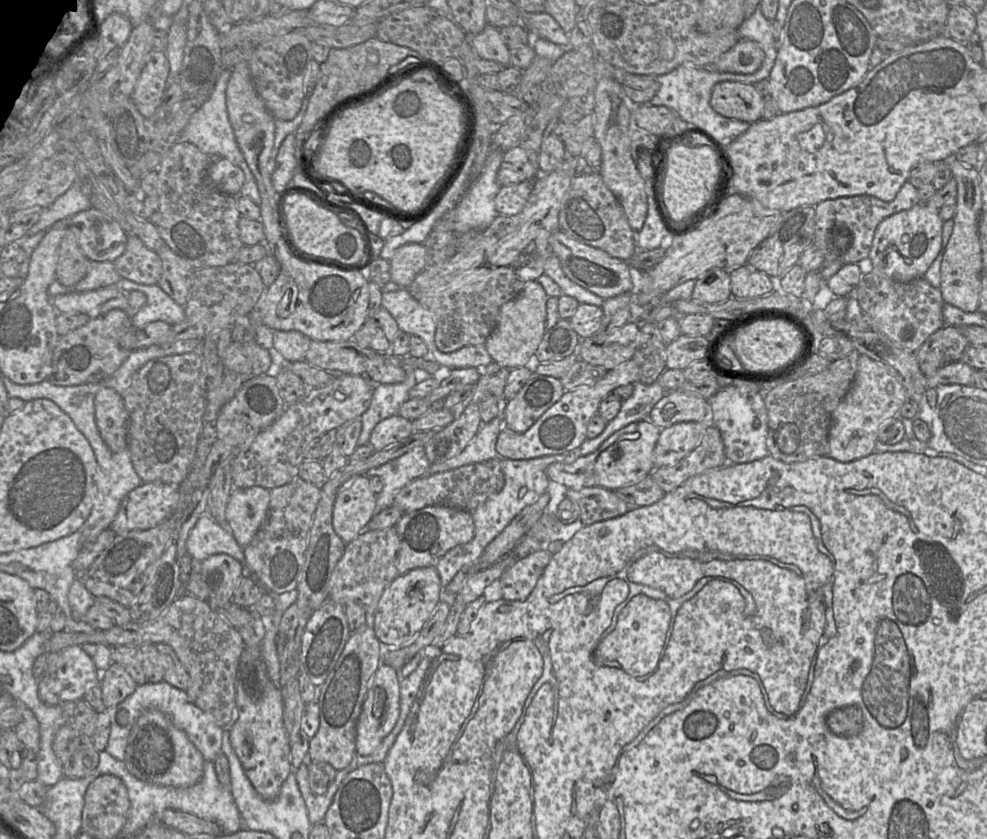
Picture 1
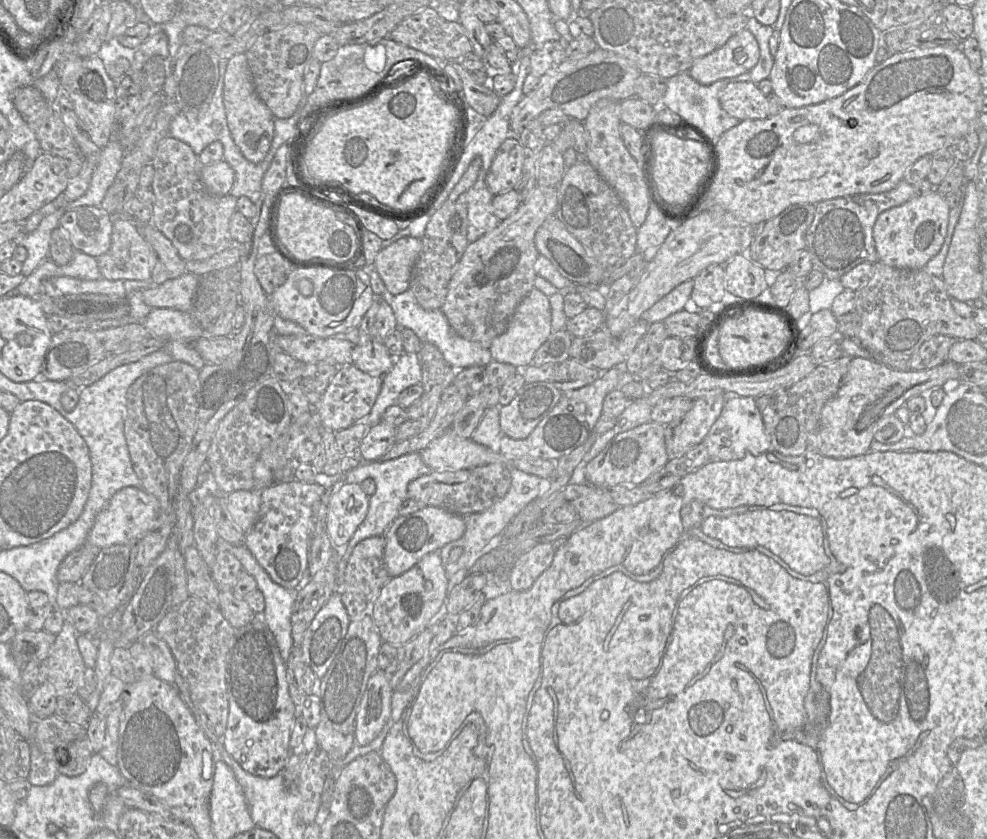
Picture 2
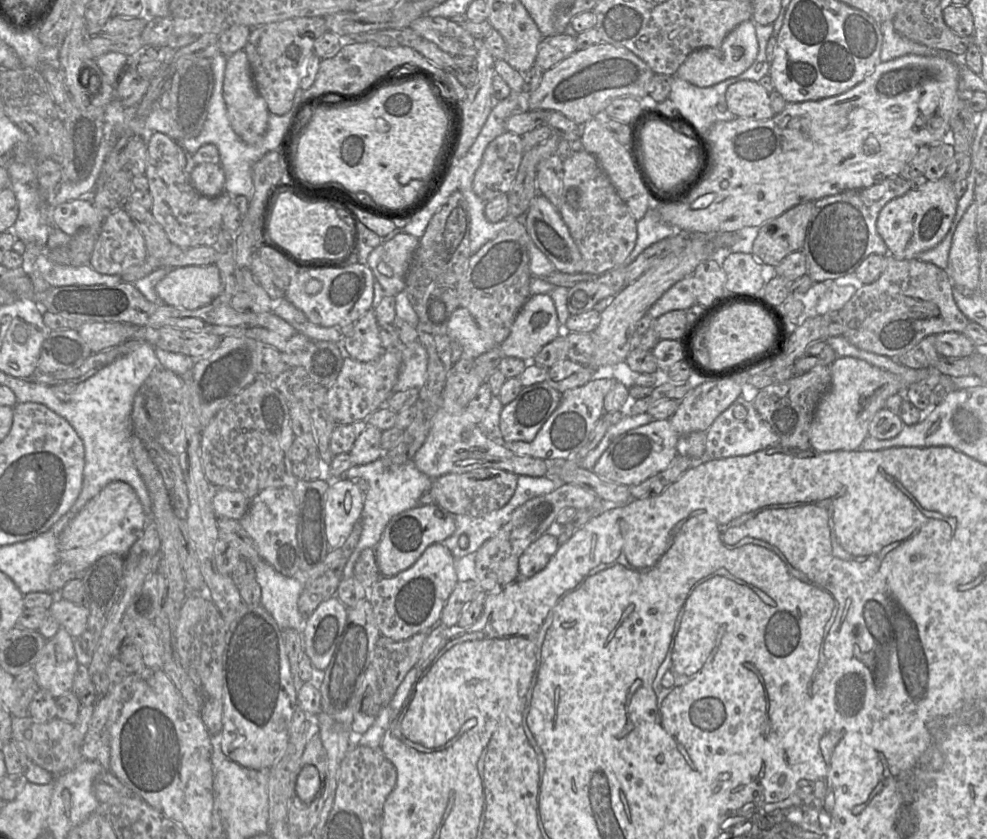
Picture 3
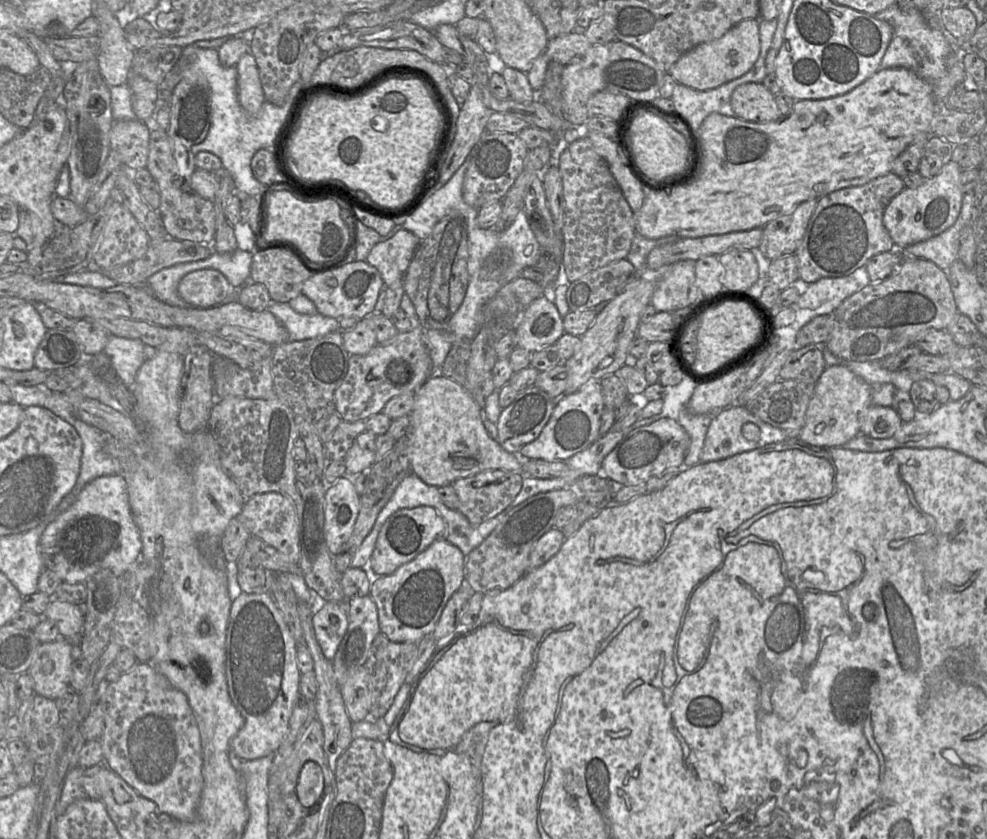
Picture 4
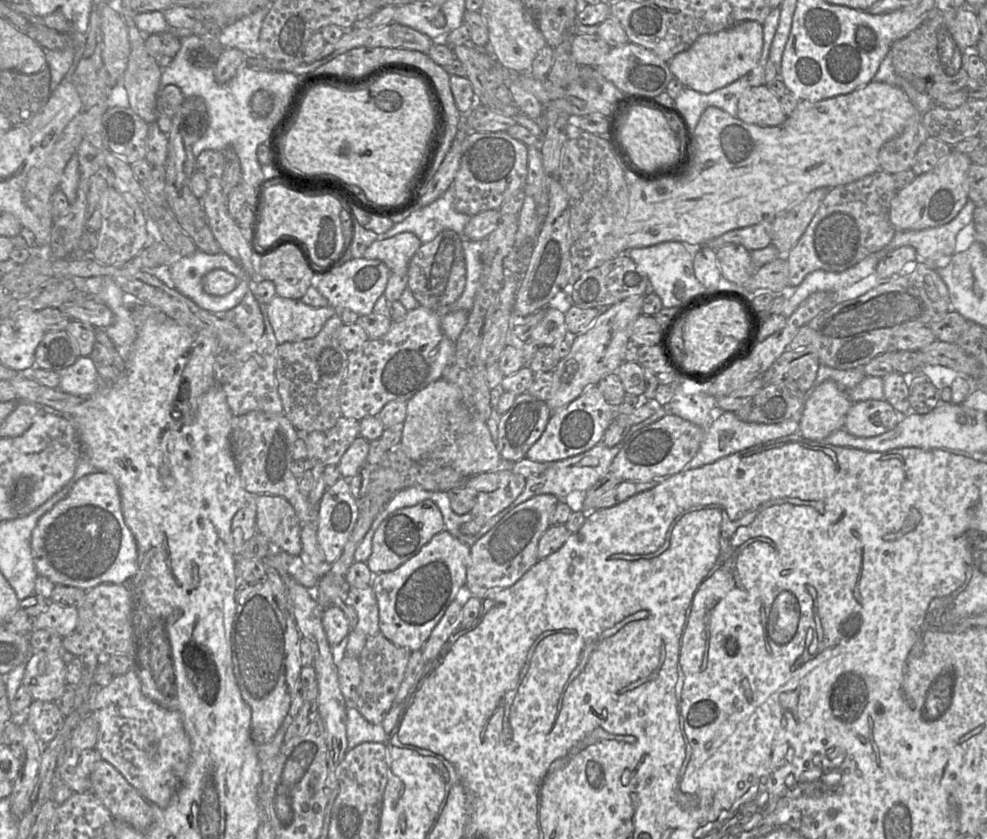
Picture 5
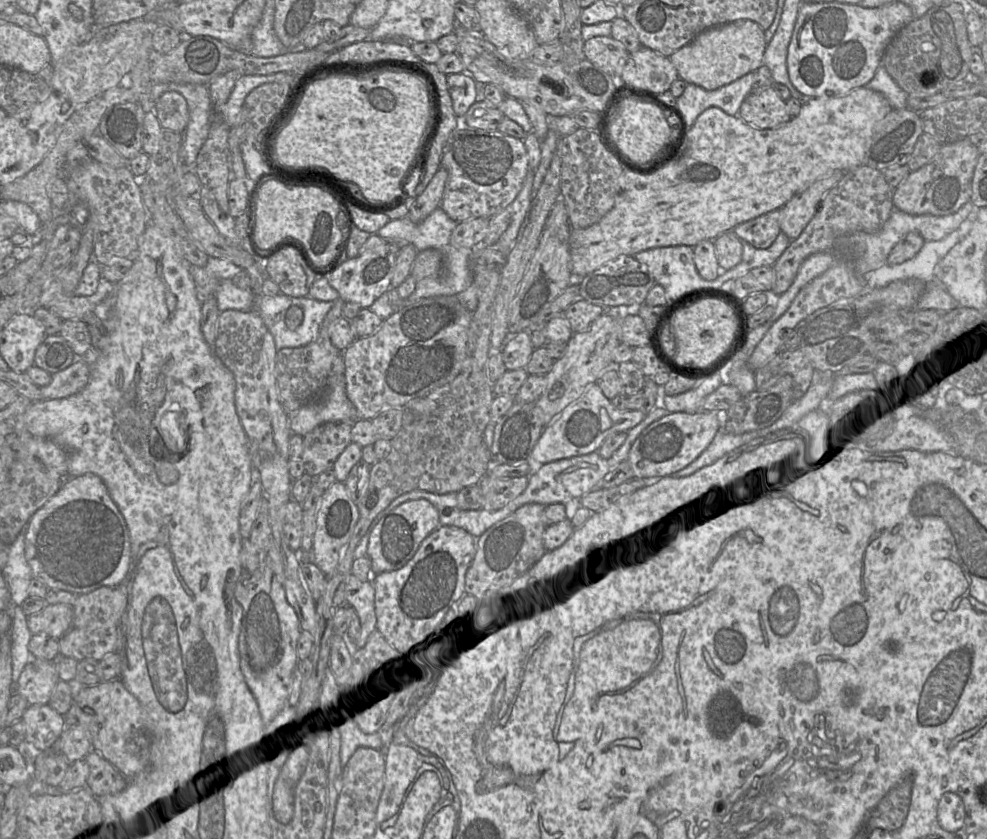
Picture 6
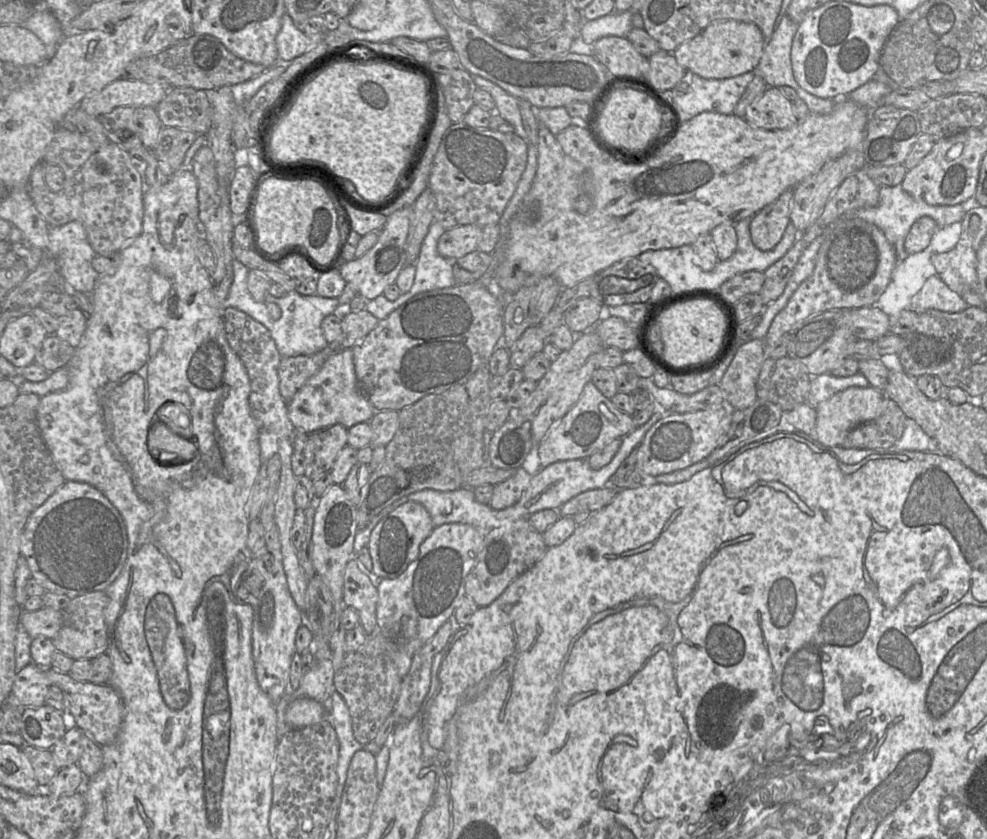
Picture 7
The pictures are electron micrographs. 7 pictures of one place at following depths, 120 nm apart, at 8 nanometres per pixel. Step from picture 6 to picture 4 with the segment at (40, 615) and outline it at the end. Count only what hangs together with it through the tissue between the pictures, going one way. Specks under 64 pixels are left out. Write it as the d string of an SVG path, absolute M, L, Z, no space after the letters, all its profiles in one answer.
M51 598L43 618L54 621L58 626L60 636L65 639L82 634L84 626L82 607L57 598Z

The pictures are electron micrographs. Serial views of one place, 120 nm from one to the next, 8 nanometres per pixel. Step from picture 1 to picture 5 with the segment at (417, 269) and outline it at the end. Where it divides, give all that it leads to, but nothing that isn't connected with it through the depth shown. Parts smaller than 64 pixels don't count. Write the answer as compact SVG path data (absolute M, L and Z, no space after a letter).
M401 232L391 238L374 241L364 252L364 258L382 261L390 270L407 271L412 256L421 241L411 232Z

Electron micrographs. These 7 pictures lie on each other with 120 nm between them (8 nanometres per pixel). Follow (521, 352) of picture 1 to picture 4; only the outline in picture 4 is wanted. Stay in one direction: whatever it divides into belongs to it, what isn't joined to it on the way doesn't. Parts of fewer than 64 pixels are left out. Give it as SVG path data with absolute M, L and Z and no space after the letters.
M544 296L533 300L515 325L516 345L531 353L555 344L565 333L563 318Z

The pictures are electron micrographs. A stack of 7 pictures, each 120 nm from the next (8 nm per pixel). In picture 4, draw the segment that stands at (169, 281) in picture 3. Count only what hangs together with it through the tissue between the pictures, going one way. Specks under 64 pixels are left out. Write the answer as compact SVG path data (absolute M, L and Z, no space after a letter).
M203 268L185 275L178 284L180 297L191 307L207 309L237 300L237 289L217 269Z

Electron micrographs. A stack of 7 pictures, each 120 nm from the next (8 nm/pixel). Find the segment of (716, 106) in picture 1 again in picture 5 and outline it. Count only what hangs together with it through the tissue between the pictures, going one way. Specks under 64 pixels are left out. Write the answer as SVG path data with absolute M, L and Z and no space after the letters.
M762 84L746 90L737 104L737 117L758 126L778 126L787 115L784 113L780 98L767 85Z

